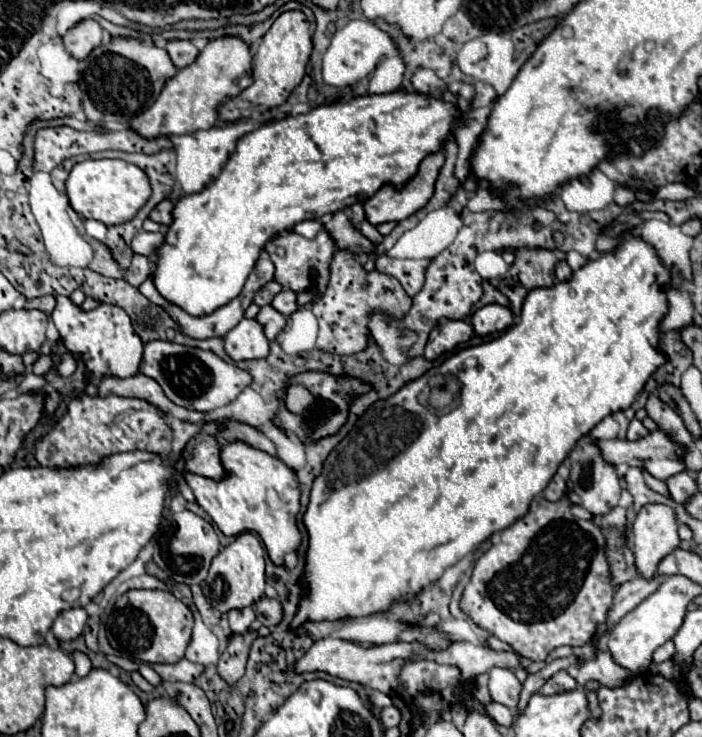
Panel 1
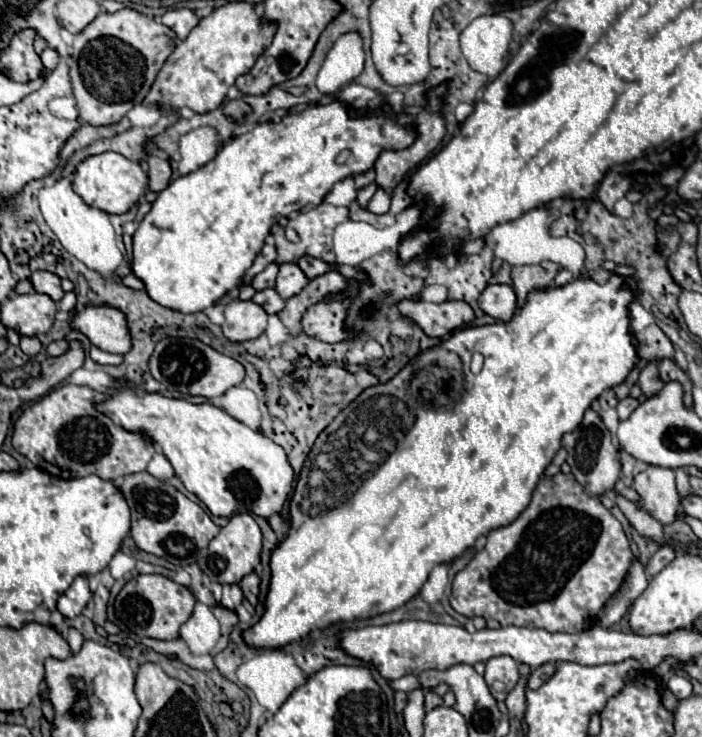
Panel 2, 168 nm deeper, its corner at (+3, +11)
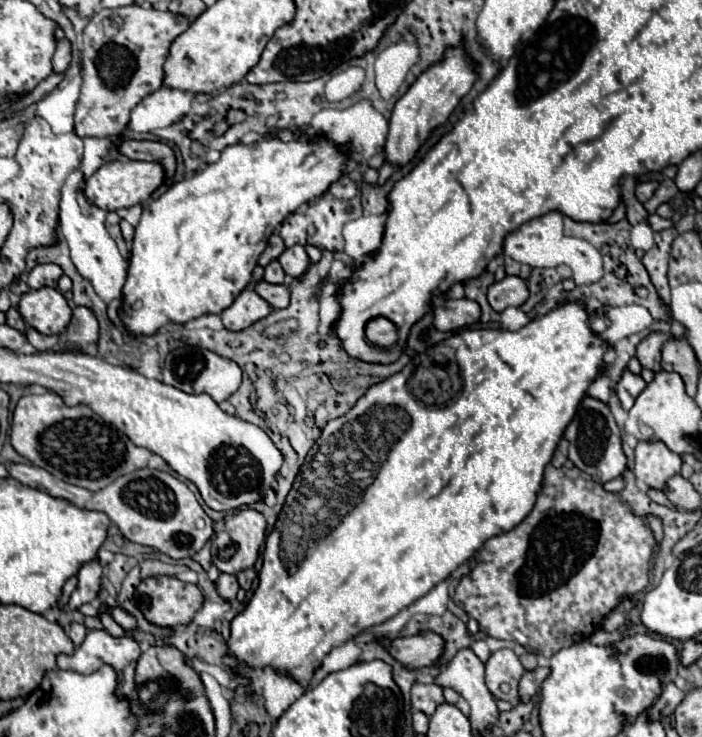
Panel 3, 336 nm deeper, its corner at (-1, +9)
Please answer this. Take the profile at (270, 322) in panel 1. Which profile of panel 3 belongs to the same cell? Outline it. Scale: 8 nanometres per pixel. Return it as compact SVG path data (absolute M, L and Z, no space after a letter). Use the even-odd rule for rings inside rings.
M258 280L254 284L254 290L272 306L272 308L286 308L290 292L282 284L270 284L266 280Z

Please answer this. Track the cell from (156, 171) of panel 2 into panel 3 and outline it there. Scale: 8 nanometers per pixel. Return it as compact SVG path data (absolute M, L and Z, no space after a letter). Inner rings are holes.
M122 138L118 142L118 152L128 156L130 160L150 160L150 162L160 162L166 170L166 176L172 178L176 170L176 160L174 152L168 144L164 142L152 142L152 140L126 140Z

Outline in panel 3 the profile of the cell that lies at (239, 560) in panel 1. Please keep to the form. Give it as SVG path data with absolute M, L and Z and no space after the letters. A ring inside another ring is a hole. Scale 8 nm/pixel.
M240 508L234 516L226 520L224 530L216 534L216 540L212 542L212 562L220 572L228 572L228 574L238 574L240 570L252 568L260 556L265 539L266 518L264 514L252 508Z

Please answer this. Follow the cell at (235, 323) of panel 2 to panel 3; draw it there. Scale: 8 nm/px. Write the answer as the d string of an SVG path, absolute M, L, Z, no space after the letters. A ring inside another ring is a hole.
M252 288L242 290L242 294L228 306L220 318L224 322L224 328L228 330L244 330L256 320L262 320L270 314L270 306L266 300L262 300Z

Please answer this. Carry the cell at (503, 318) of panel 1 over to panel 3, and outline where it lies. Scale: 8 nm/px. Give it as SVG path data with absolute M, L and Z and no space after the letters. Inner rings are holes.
M506 276L500 282L494 282L488 288L488 302L496 312L502 312L508 306L522 306L528 298L526 280L518 276Z

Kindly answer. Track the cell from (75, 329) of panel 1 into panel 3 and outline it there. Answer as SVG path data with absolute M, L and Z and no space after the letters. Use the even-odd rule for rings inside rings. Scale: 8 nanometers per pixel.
M38 264L32 268L32 274L28 274L28 286L30 288L58 288L58 278L62 276L62 268L56 264Z

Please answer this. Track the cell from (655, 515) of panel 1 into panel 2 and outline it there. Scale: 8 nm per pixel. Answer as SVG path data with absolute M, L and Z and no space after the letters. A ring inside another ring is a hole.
M650 466L646 472L634 476L632 488L640 500L636 506L648 512L660 524L672 524L680 510L680 496L674 486L674 472L658 466Z

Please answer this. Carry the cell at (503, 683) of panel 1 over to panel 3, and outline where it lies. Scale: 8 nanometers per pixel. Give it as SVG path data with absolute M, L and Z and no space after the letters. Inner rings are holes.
M500 648L500 650L492 652L488 662L486 662L486 686L496 698L510 700L512 694L510 696L504 694L500 690L500 684L508 682L512 686L512 692L514 692L522 674L524 674L524 666L520 664L516 652L510 648Z

